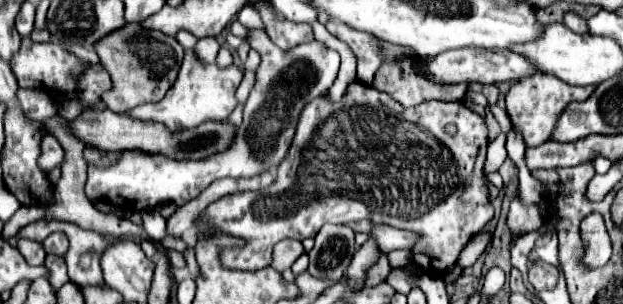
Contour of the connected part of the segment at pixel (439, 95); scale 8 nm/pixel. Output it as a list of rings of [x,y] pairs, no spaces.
[[[405,57],[405,59],[385,59],[381,67],[375,73],[373,87],[379,91],[389,93],[393,99],[397,99],[401,105],[419,105],[421,99],[461,99],[467,93],[467,83],[433,83],[425,79],[425,71],[421,67],[419,57]]]

